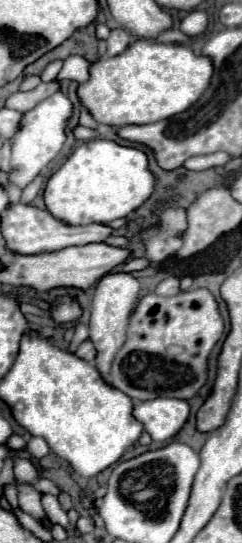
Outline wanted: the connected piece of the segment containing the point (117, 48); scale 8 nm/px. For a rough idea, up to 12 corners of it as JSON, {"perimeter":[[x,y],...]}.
{"perimeter":[[125,28],[111,30],[107,56],[121,54],[131,34]]}

